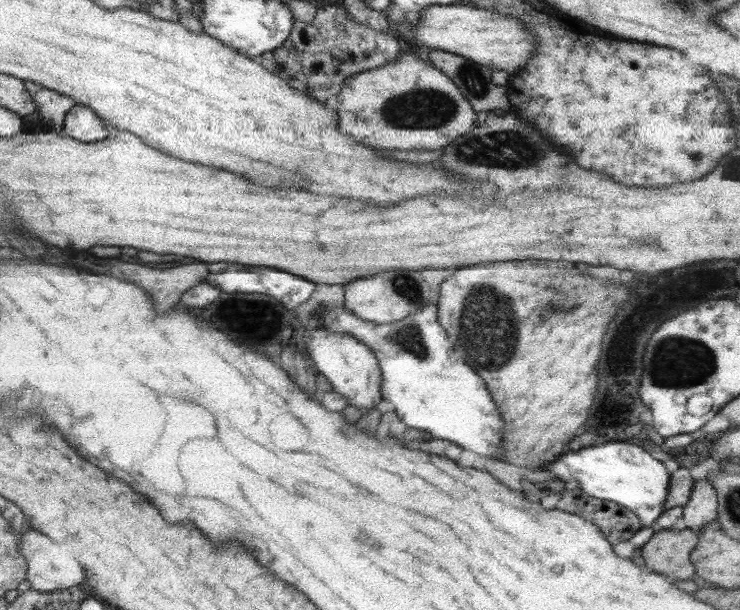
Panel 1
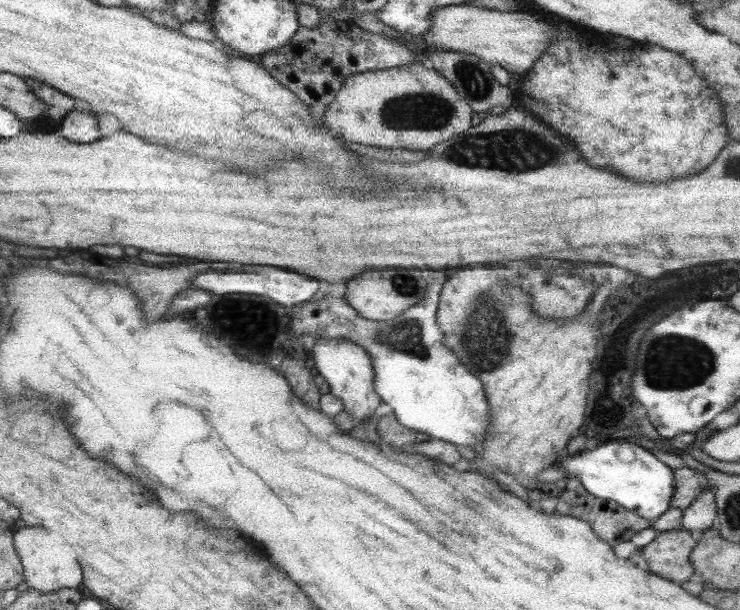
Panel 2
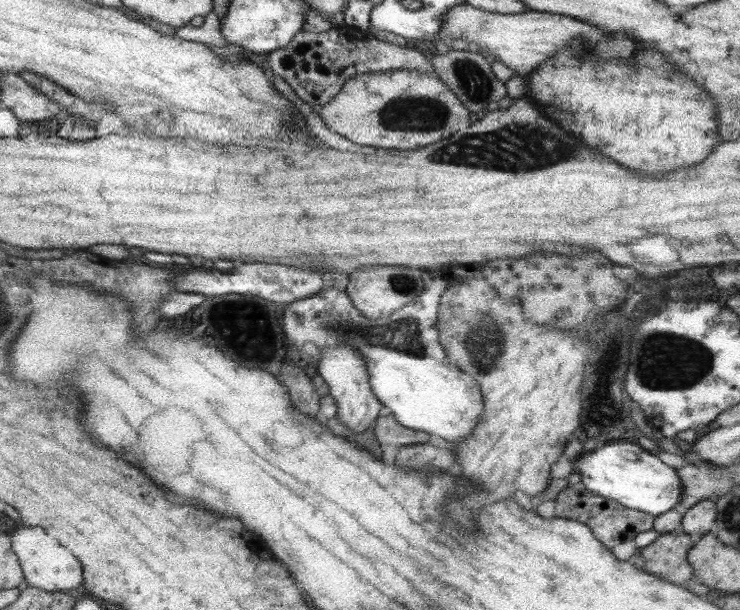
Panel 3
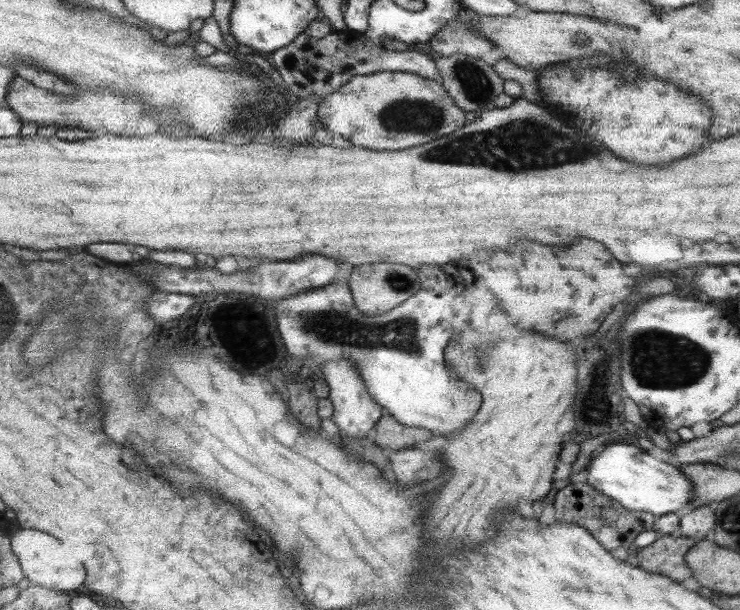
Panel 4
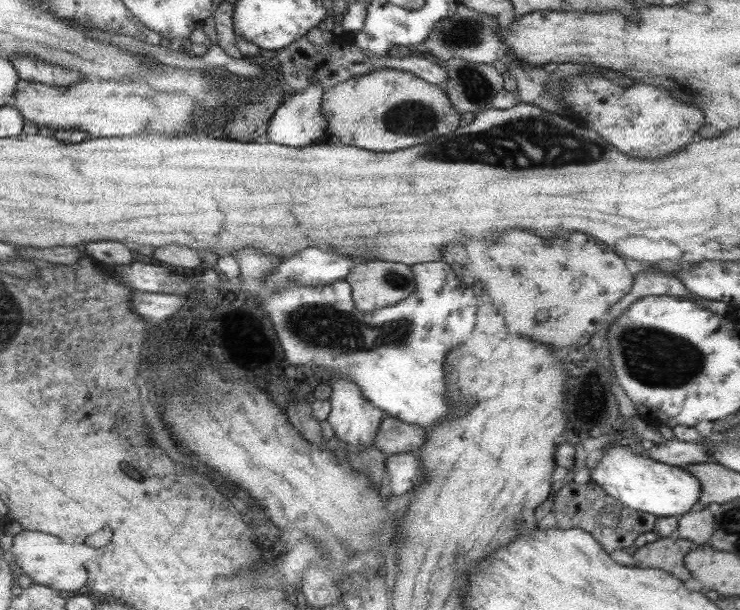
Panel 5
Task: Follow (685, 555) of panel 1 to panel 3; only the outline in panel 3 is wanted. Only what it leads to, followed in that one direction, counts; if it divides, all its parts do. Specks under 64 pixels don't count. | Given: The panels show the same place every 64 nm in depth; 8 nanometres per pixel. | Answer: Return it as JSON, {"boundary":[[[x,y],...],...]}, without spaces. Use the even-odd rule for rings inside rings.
{"boundary":[[[681,531],[659,534],[652,543],[640,550],[645,559],[642,569],[680,585],[692,577],[687,556],[695,541],[695,537]]]}

